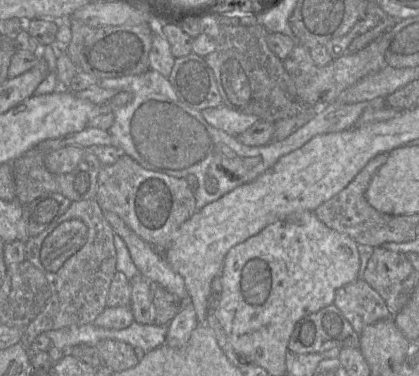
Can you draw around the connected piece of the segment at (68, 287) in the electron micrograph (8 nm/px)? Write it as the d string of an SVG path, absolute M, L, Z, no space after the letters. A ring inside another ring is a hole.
M91 199L72 202L67 211L45 231L25 241L26 260L44 274L51 290L51 297L45 308L23 332L21 344L27 350L39 335L51 330L93 323L104 311L109 287L116 272L114 235L103 210L95 199Z

